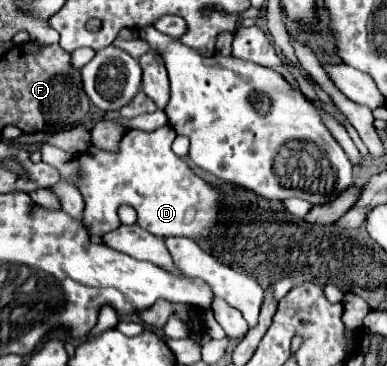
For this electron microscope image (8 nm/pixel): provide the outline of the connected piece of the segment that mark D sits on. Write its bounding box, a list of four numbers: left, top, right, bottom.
[77,124,223,241]

